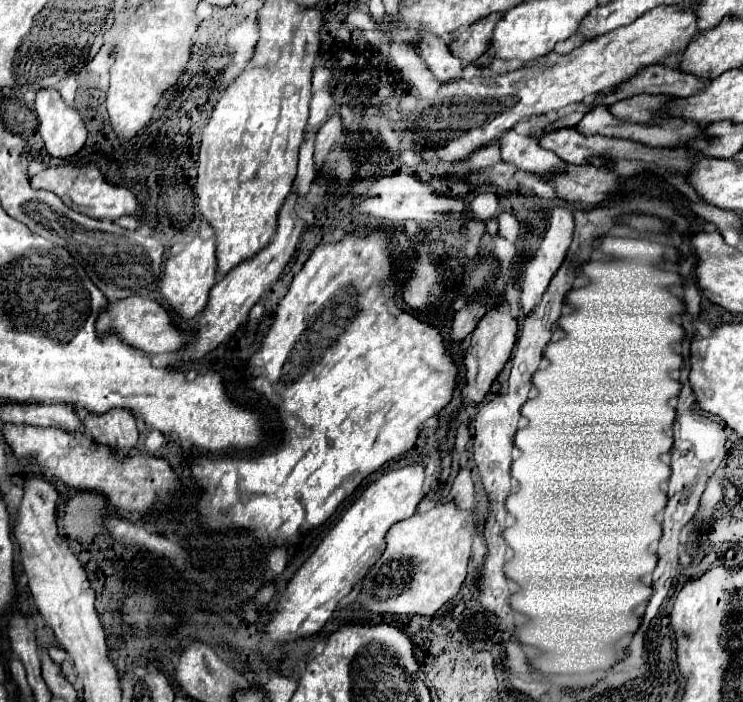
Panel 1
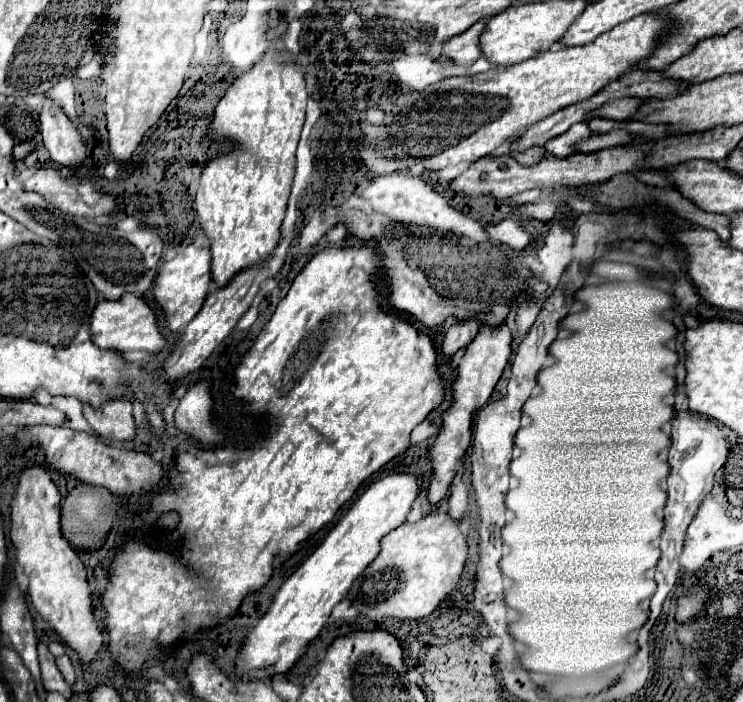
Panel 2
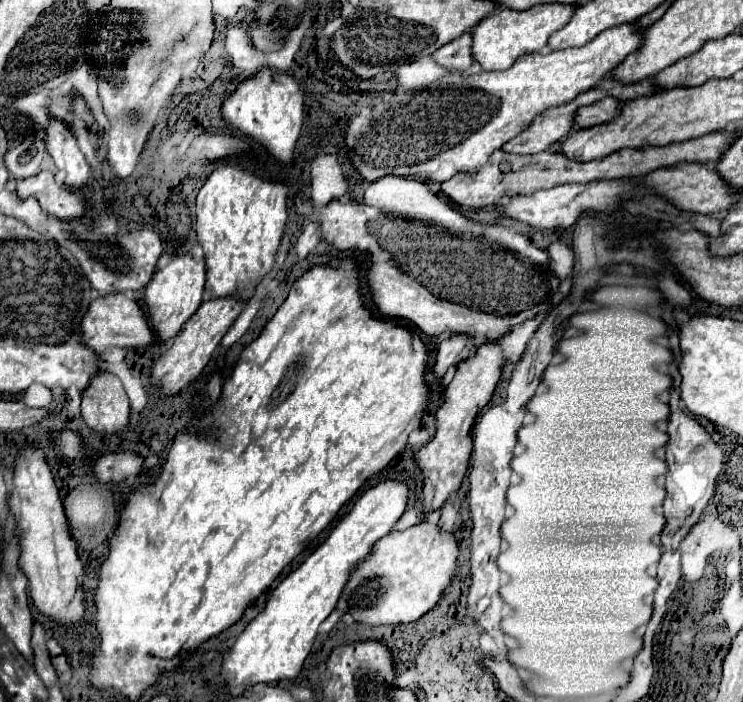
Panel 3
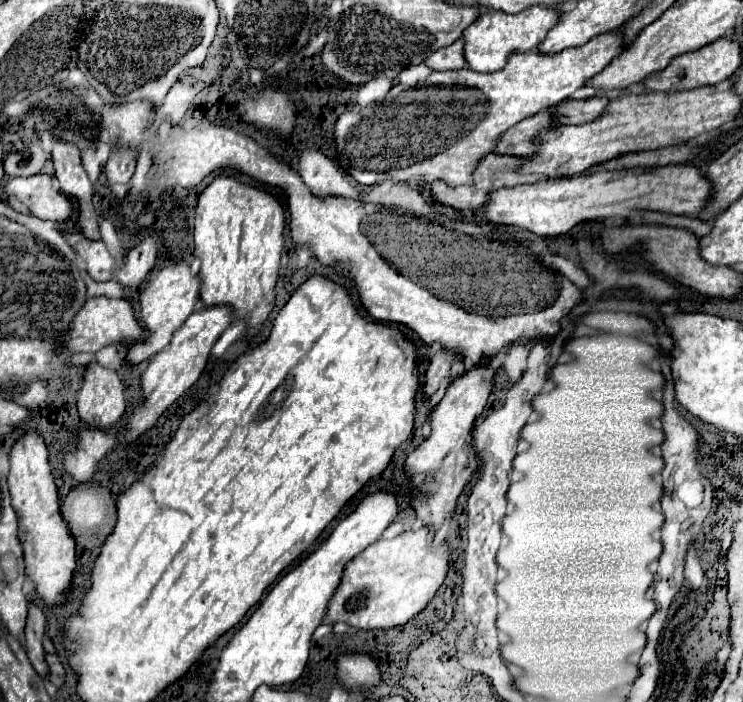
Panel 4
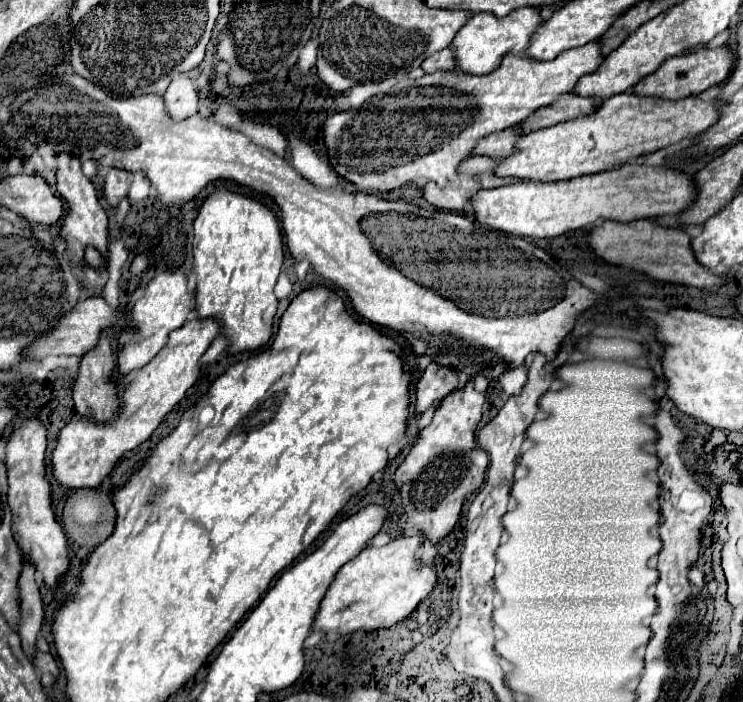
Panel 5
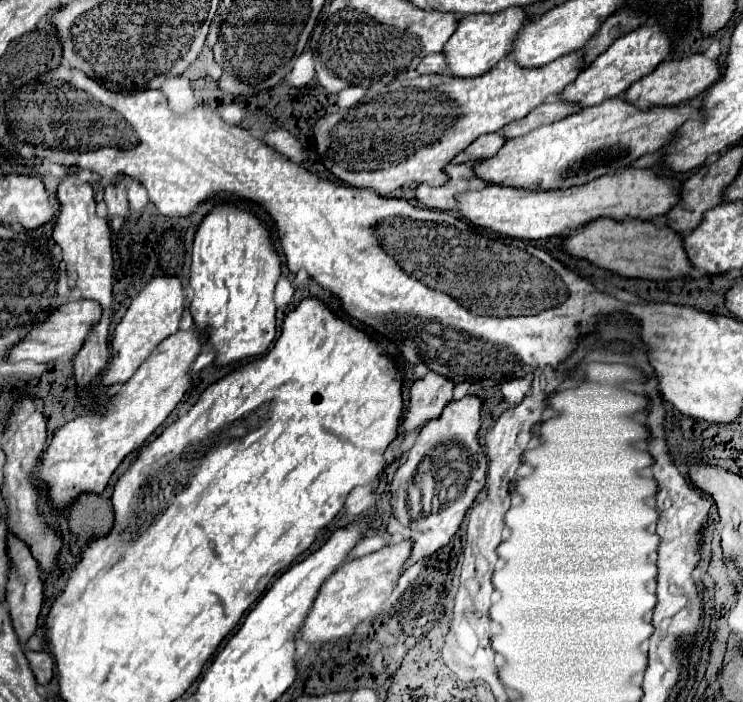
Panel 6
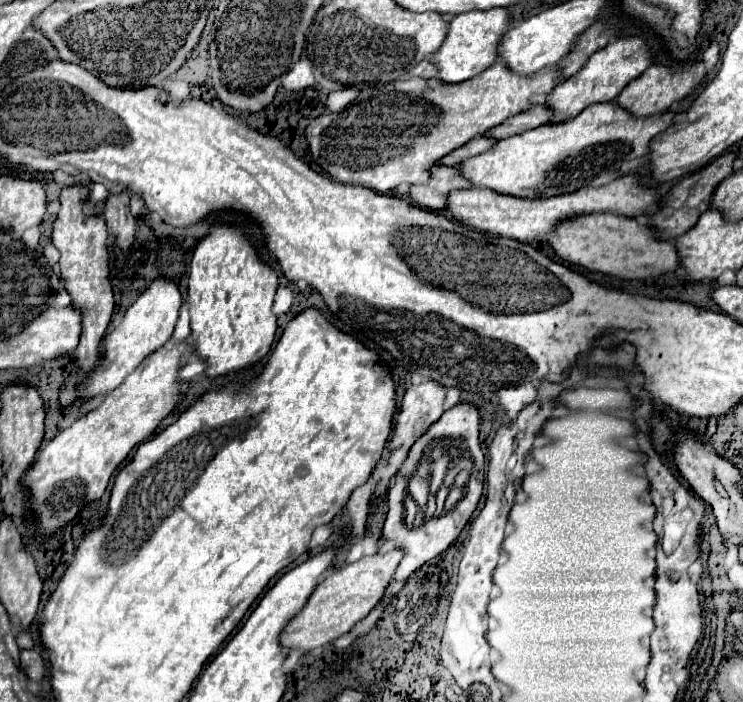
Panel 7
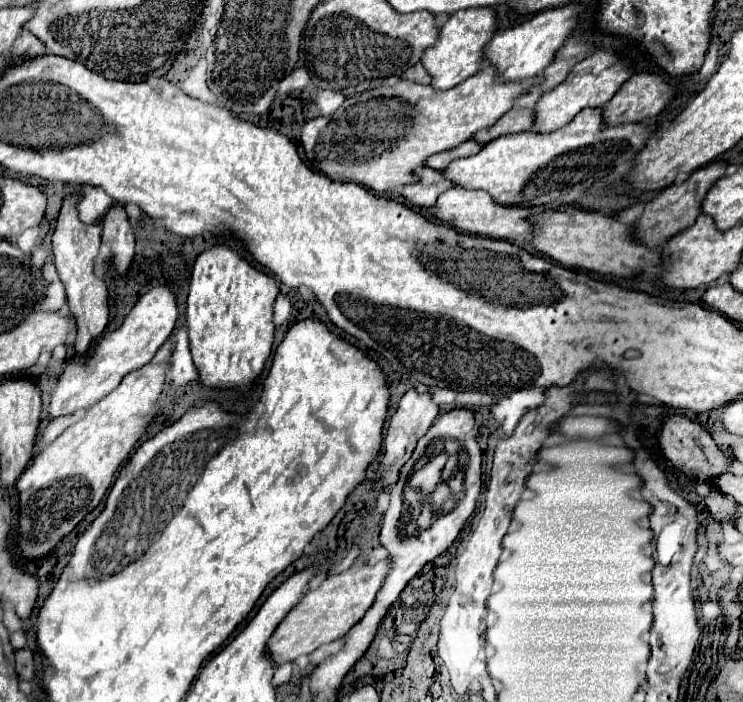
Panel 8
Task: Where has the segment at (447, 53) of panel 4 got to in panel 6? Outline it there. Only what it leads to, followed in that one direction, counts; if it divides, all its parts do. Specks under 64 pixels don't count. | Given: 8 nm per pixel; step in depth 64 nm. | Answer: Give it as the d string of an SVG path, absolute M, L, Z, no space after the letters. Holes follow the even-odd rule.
M432 54L432 56L426 56L418 68L416 68L418 74L444 74L446 72L446 60L444 60L444 54Z

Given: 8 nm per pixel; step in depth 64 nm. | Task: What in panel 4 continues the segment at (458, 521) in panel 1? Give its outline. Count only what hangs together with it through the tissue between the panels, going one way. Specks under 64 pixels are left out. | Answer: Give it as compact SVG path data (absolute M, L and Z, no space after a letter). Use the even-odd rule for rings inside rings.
M428 528L404 532L392 540L378 540L368 546L360 556L352 558L344 576L328 602L322 624L344 622L358 630L394 628L412 620L434 598L448 572L450 548L446 542L432 548Z

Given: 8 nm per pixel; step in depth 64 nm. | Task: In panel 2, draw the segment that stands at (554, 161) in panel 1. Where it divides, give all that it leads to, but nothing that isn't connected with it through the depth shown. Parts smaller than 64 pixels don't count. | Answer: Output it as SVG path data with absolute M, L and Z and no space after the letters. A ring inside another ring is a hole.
M530 148L528 152L522 152L522 154L518 154L518 152L512 152L512 156L514 156L514 158L516 158L520 164L524 164L524 166L530 166L530 164L536 164L536 162L540 160L542 152L544 152L544 148Z

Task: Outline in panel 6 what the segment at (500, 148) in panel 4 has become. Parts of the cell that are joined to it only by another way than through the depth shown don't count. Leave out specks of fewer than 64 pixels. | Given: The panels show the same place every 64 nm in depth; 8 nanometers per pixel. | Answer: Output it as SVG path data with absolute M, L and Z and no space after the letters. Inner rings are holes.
M484 134L476 138L464 152L460 152L460 156L454 156L452 162L462 164L462 162L476 162L476 160L494 156L502 144L504 144L504 138L500 134Z

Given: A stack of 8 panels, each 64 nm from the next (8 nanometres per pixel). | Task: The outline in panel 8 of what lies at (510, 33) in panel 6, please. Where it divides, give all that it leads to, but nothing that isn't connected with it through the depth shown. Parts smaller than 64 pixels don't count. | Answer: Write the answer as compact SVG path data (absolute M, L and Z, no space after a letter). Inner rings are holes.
M468 8L452 14L446 24L440 26L438 40L424 50L422 66L430 74L430 86L436 90L448 90L468 76L474 76L482 68L482 50L496 32L496 16L490 8Z

